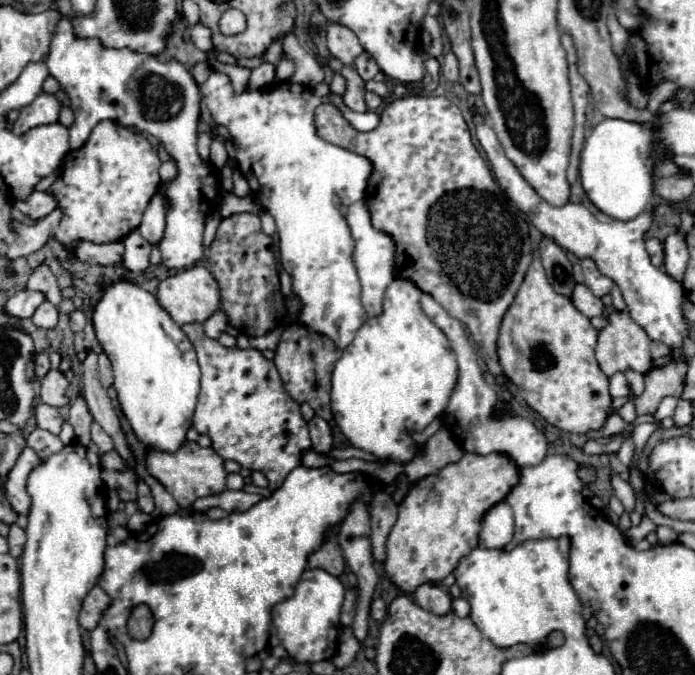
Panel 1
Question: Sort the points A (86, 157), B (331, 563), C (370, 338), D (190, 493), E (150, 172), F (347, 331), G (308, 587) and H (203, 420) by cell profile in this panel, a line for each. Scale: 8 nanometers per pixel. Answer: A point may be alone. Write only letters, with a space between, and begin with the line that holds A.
A E
B
C
D
F
G
H

